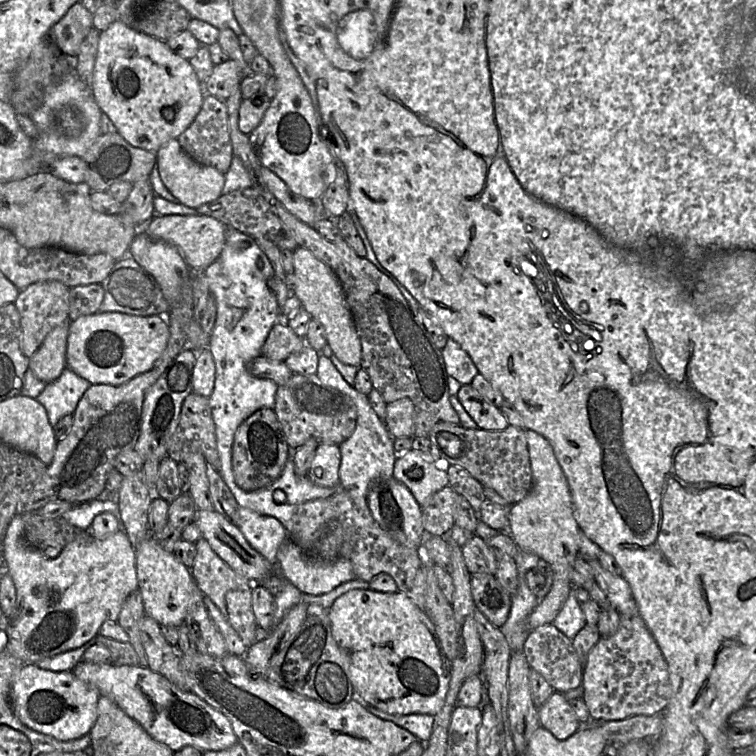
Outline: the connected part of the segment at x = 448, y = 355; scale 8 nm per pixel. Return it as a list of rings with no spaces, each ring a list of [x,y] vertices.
[[[448,338],[442,354],[448,375],[453,376],[461,384],[470,384],[478,373],[478,369],[460,344]]]

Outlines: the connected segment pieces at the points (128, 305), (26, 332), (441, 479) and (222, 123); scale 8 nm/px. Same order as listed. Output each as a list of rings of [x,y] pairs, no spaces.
[[[128,252],[115,261],[111,271],[100,285],[104,290],[104,298],[98,312],[120,312],[134,316],[152,316],[169,313],[169,304],[159,284]]]
[[[58,281],[33,283],[18,294],[14,305],[20,316],[21,350],[28,358],[40,347],[45,337],[69,320],[69,288]]]
[[[410,449],[397,456],[393,477],[408,487],[422,507],[435,492],[449,485],[449,465],[446,460],[434,460],[423,451]]]
[[[205,94],[201,110],[193,122],[177,137],[182,149],[199,164],[227,173],[233,158],[230,140],[227,105],[224,100]]]

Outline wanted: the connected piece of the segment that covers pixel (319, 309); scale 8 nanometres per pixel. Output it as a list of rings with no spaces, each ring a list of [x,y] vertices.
[[[302,246],[293,251],[293,272],[295,285],[291,293],[301,301],[301,306],[318,320],[324,327],[326,342],[337,358],[349,365],[360,366],[361,342],[356,326],[347,305],[342,285],[333,270],[324,262],[316,258],[313,253]]]

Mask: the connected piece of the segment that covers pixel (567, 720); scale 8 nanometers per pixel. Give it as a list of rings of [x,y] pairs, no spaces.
[[[557,691],[538,708],[538,714],[541,726],[559,740],[567,739],[581,727],[565,695]]]

